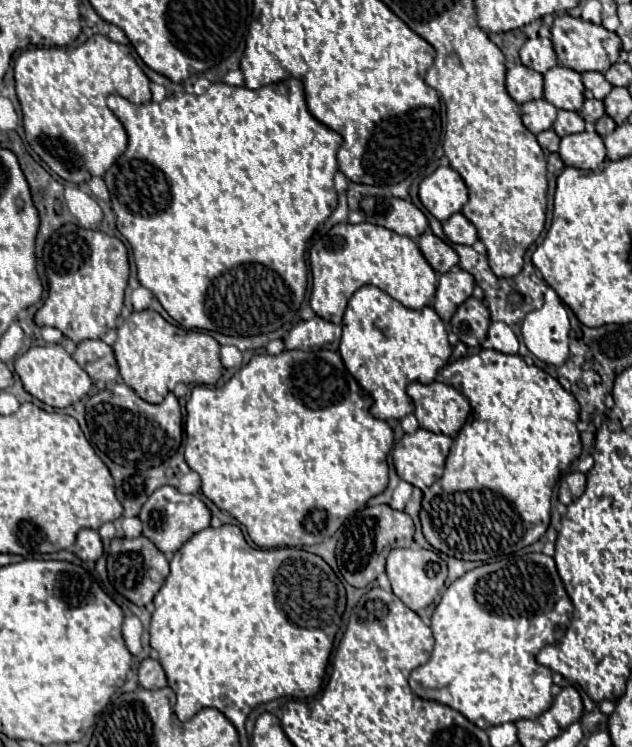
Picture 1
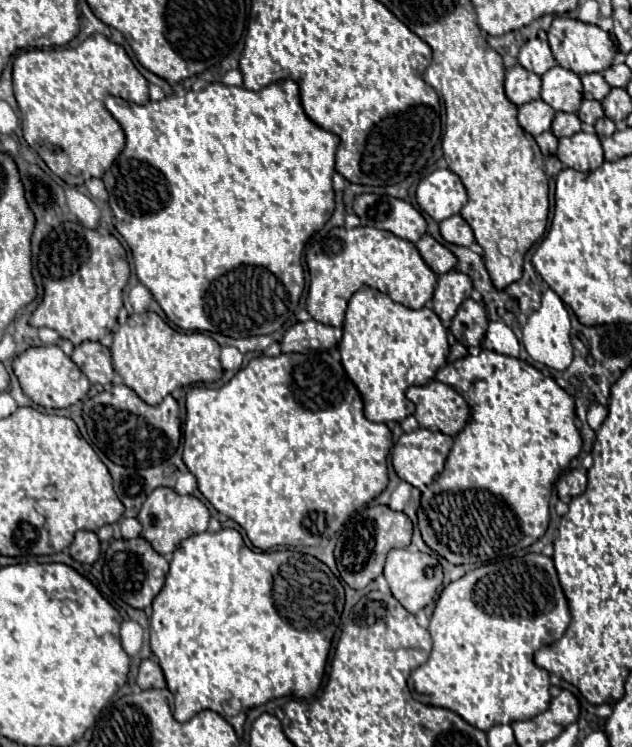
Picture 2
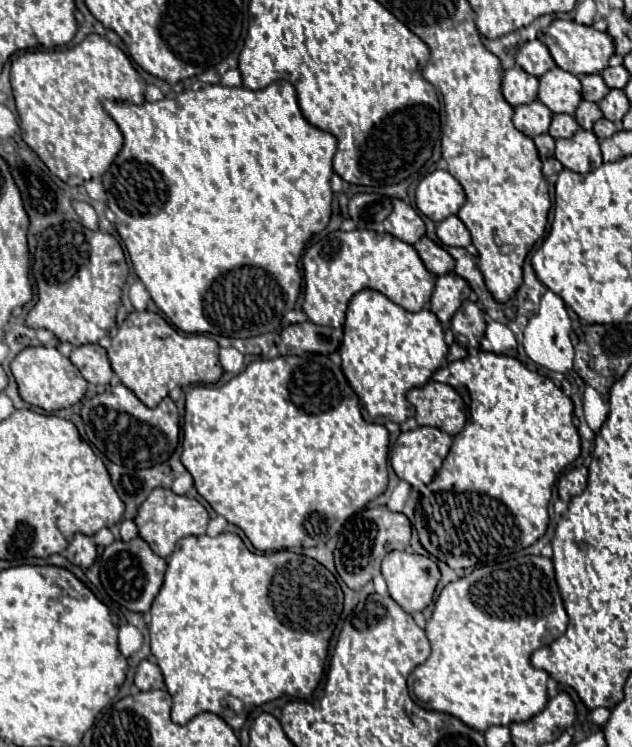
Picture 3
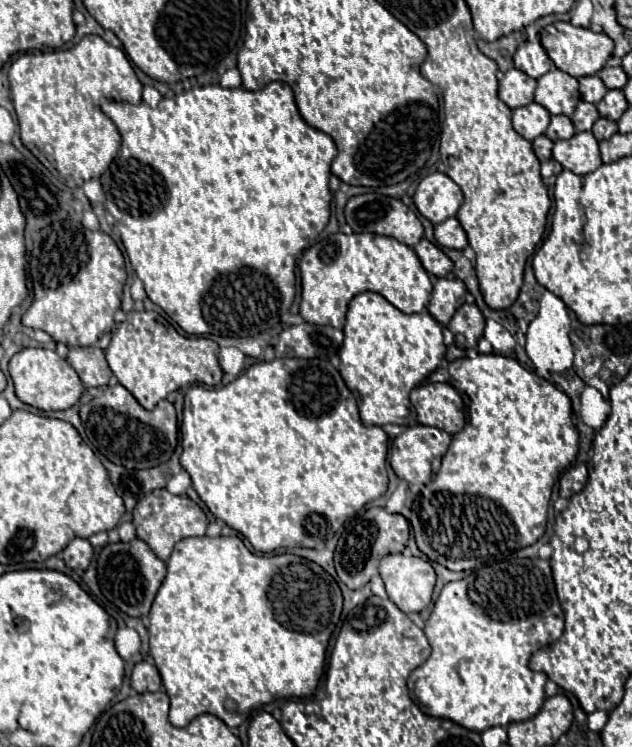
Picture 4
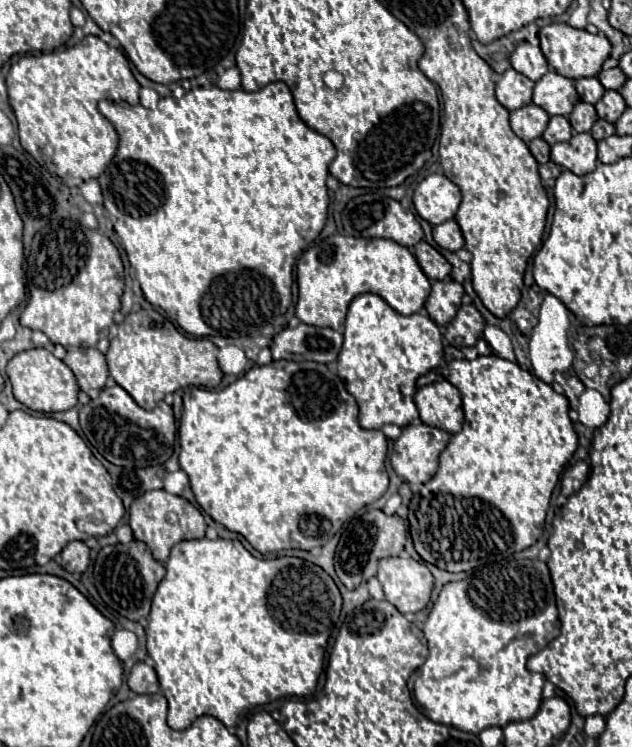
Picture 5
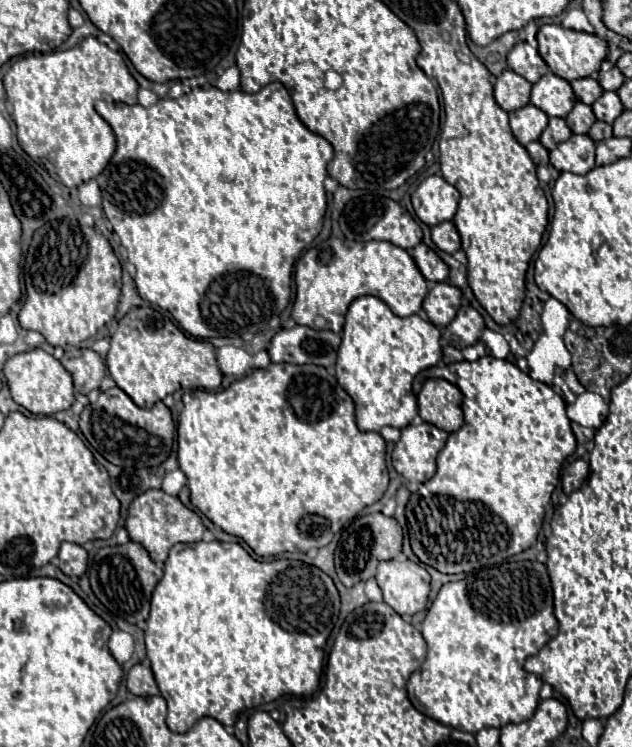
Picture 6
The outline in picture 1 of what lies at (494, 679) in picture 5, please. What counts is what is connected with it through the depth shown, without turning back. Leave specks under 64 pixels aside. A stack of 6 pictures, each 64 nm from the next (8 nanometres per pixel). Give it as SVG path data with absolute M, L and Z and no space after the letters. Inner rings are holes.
M528 552L524 556L512 556L512 558L502 558L502 560L496 560L496 562L490 562L490 564L482 564L470 572L466 572L462 578L458 578L456 582L452 582L446 592L442 594L442 600L440 604L436 606L434 614L432 614L432 632L434 632L434 638L436 638L436 644L434 644L434 650L432 650L432 656L426 664L418 666L412 674L410 674L410 686L412 690L424 698L424 700L436 700L436 702L442 702L454 710L458 710L460 714L464 714L472 724L476 724L478 728L486 730L490 726L498 726L498 724L504 724L504 722L516 722L516 720L522 720L522 718L538 718L542 712L546 712L550 706L552 706L552 670L538 664L536 662L536 654L546 646L546 644L554 644L558 642L568 624L570 624L570 618L572 618L572 600L570 596L566 594L564 590L564 584L558 576L558 570L556 570L556 564L554 564L554 558L542 554L542 552Z

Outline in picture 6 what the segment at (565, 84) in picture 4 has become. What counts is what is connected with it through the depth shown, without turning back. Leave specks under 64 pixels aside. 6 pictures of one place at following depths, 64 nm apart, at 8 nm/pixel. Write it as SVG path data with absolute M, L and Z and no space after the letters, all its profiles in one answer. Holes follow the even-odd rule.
M546 74L542 76L534 86L532 86L532 98L530 102L546 112L548 116L558 116L566 118L566 114L574 108L576 96L568 80L556 76L556 74Z

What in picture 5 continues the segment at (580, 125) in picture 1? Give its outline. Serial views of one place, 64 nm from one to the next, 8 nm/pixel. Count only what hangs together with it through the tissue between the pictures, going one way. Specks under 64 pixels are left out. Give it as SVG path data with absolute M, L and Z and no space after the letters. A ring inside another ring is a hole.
M552 116L550 122L548 122L548 128L544 130L542 138L552 146L556 142L564 142L564 140L570 140L572 136L572 126L568 122L566 116Z

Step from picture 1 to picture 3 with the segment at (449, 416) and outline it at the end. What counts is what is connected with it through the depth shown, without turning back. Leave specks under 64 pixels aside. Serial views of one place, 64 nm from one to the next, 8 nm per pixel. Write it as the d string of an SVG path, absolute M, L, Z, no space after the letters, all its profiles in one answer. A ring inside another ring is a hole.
M430 380L420 388L412 388L406 398L416 408L420 426L434 426L450 436L456 436L466 424L466 406L462 396L448 384Z

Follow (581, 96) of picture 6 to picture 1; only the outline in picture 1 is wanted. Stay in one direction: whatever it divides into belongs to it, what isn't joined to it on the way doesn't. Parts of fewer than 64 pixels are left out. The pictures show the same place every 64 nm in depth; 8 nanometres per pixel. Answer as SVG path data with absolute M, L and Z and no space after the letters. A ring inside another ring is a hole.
M584 72L582 80L584 80L584 86L586 86L588 98L604 100L606 94L610 94L610 90L612 90L612 84L604 78L602 72Z

